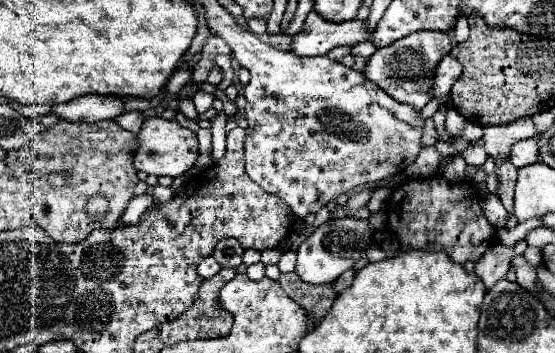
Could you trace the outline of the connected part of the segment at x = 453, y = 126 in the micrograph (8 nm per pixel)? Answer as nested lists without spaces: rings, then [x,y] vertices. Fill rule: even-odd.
[[[449,106],[447,108],[447,120],[445,120],[445,126],[447,126],[447,130],[453,134],[453,136],[457,136],[459,132],[461,132],[461,128],[465,126],[465,118],[453,108],[453,106]]]

